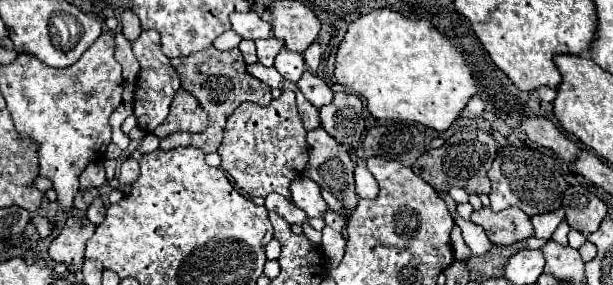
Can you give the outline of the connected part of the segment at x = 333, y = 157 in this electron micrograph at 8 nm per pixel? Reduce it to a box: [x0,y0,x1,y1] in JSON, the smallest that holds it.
[305,128,359,216]

